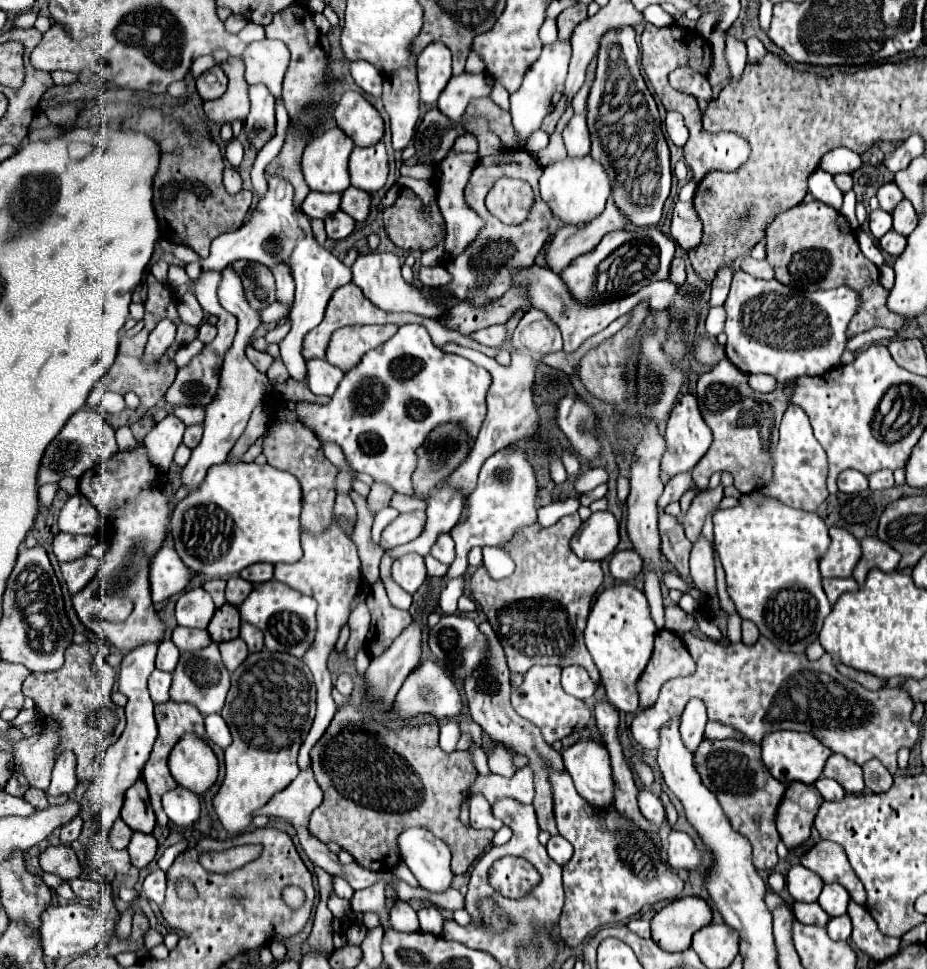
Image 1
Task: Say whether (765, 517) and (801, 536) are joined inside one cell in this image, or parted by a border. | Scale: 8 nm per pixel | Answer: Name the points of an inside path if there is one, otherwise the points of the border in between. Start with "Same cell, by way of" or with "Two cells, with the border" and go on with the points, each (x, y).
Same cell, by way of (768, 533)

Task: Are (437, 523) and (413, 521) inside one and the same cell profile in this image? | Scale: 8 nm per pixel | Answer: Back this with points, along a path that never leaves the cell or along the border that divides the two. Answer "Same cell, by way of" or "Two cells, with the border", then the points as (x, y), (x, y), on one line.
Two cells, with the border (391, 549), (408, 542), (413, 542), (418, 539), (418, 536), (422, 535), (427, 522), (425, 510)

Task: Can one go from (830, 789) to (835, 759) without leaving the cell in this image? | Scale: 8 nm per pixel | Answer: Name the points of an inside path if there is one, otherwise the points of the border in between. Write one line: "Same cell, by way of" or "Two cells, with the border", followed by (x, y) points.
Two cells, with the border (823, 775), (826, 778), (836, 780), (847, 793)

